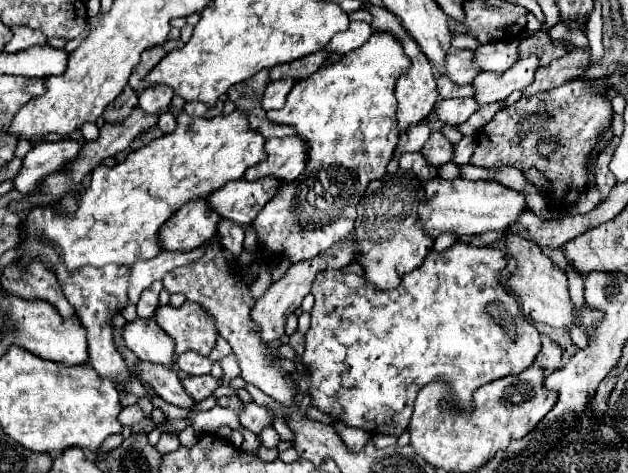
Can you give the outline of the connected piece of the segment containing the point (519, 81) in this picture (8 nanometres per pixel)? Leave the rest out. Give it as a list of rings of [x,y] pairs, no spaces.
[[[531,56],[531,58],[515,62],[509,70],[505,70],[501,74],[481,72],[471,82],[471,86],[475,90],[473,98],[477,100],[479,106],[501,102],[511,92],[523,90],[525,86],[529,86],[533,82],[533,74],[537,68],[539,68],[539,60]]]

